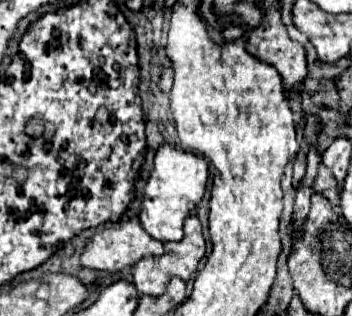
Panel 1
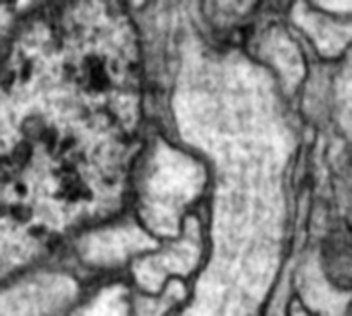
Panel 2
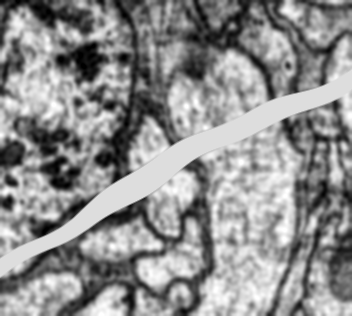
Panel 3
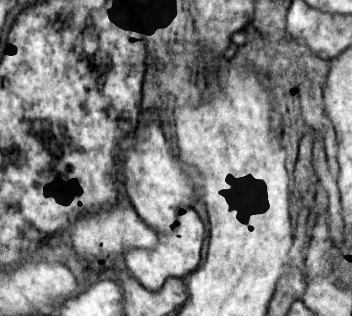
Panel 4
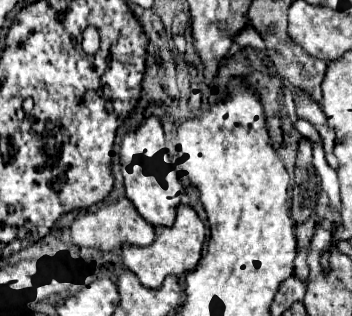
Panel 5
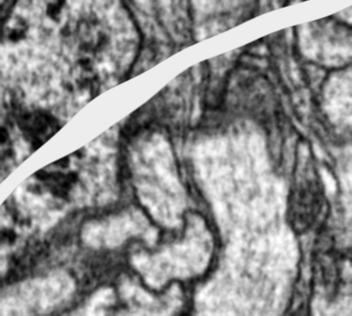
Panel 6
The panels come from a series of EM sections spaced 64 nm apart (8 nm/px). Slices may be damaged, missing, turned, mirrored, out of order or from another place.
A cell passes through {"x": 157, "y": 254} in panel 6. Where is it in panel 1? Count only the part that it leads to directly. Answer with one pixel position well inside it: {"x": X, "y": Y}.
{"x": 151, "y": 276}

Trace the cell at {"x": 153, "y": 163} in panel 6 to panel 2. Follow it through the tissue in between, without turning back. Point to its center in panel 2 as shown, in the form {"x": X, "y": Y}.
{"x": 172, "y": 185}

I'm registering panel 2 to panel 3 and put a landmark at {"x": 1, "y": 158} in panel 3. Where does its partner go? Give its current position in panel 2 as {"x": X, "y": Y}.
{"x": 9, "y": 161}

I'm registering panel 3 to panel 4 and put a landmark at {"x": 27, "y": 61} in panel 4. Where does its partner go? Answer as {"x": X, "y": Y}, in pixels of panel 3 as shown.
{"x": 20, "y": 53}

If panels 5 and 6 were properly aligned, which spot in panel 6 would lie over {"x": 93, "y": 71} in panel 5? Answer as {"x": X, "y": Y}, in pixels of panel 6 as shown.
{"x": 83, "y": 64}

